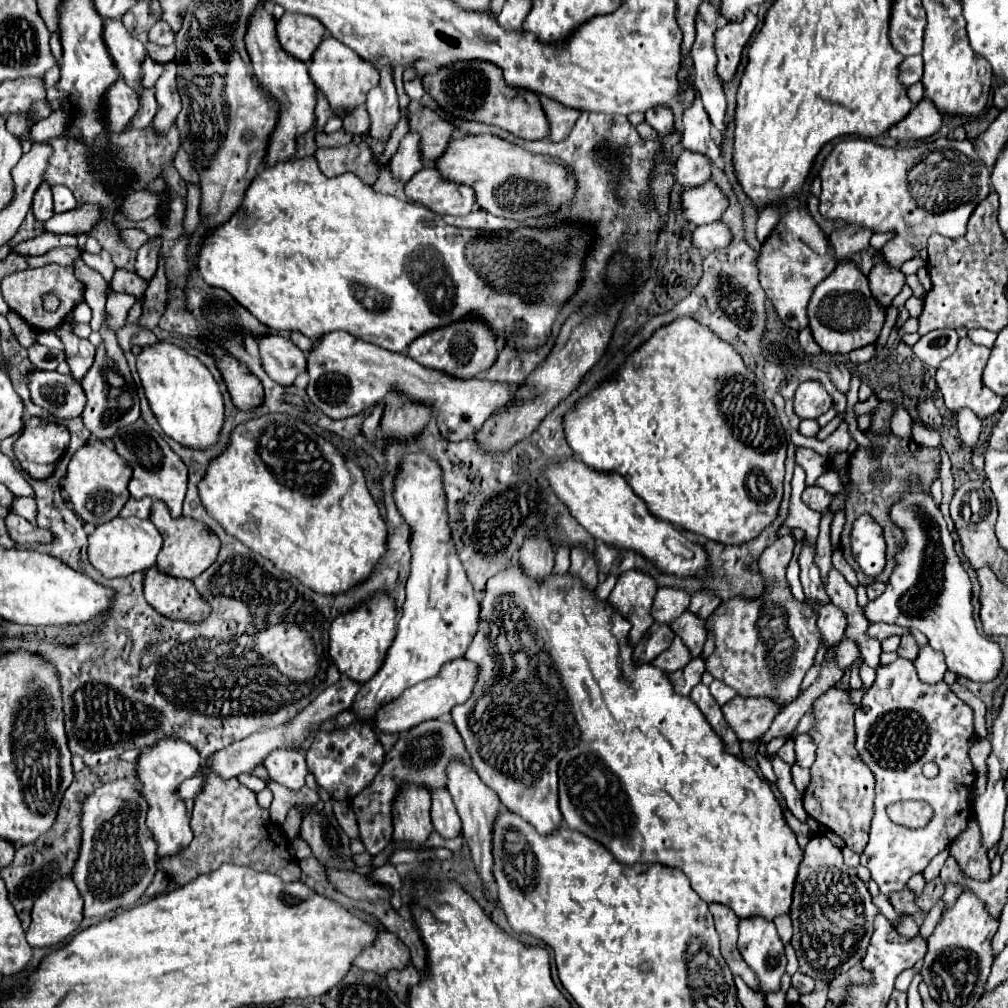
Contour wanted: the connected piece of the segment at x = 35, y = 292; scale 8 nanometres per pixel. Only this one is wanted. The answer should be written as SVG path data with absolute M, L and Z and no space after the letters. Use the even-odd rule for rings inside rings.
M47 264L41 268L31 268L31 270L21 270L15 274L9 274L3 282L1 282L1 290L3 290L3 298L9 304L9 308L13 312L17 312L29 326L33 326L33 330L43 332L43 330L53 330L57 326L63 324L65 316L69 314L69 310L81 300L83 296L83 284L75 278L73 270L67 266L59 266L59 264ZM45 292L55 292L61 298L61 306L57 312L45 312L43 310L43 302L41 296Z

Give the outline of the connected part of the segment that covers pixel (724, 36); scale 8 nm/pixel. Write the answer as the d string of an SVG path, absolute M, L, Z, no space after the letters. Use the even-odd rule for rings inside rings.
M745 12L741 22L727 22L723 28L715 32L715 52L717 52L717 74L723 82L729 82L739 66L741 52L751 38L757 26L757 16L753 12Z

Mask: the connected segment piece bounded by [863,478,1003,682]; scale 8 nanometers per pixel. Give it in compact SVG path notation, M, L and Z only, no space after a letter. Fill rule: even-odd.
M911 478L911 488L905 494L901 502L897 502L891 508L891 520L903 528L907 536L907 546L901 554L897 554L897 568L893 570L887 590L873 602L865 606L865 616L869 622L887 622L887 624L899 624L907 628L917 628L929 638L929 646L933 650L939 650L945 654L947 668L955 672L961 678L973 680L973 682L991 682L999 676L1003 668L1003 652L997 642L989 640L987 636L981 636L973 622L973 604L971 604L971 582L967 572L961 566L961 560L953 548L953 538L947 530L947 524L943 520L941 510L935 506L931 494L925 494L917 478Z

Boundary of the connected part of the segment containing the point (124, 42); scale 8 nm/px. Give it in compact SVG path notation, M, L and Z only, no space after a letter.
M105 20L103 36L121 78L125 78L125 82L137 90L143 80L143 62L147 60L145 46L125 30L121 20Z

